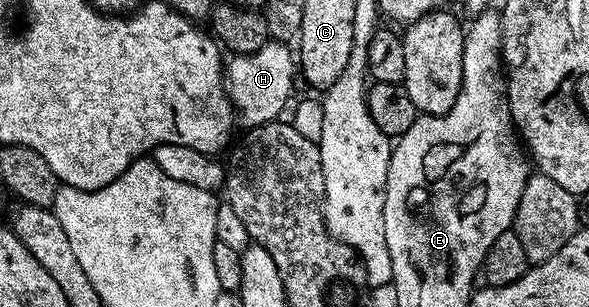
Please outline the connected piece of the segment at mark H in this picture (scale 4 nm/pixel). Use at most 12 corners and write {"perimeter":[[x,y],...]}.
{"perimeter":[[269,41],[226,62],[228,98],[245,127],[281,117],[294,54]]}

